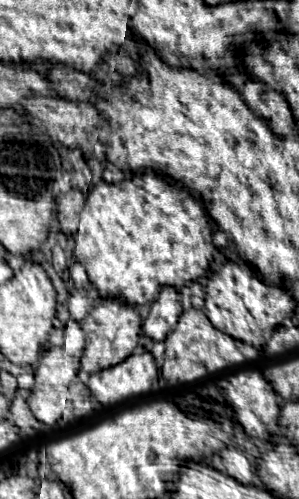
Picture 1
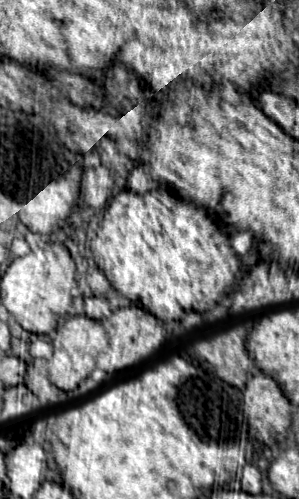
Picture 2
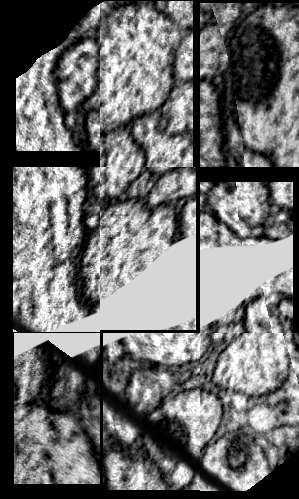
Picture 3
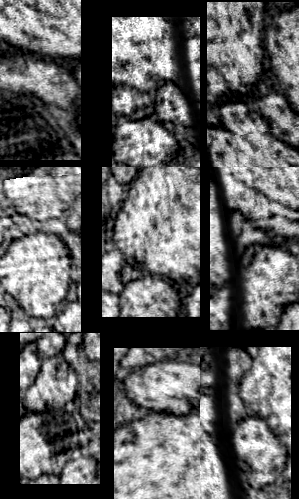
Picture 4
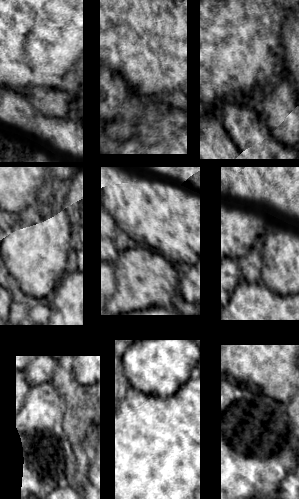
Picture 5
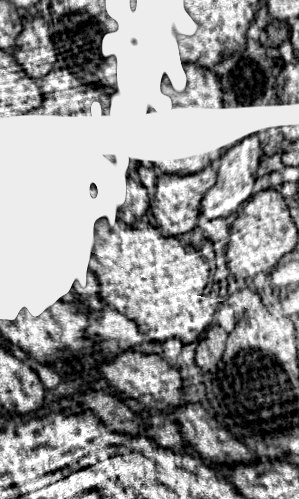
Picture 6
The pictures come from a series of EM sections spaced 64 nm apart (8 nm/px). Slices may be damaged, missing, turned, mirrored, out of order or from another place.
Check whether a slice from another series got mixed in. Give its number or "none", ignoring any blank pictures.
none

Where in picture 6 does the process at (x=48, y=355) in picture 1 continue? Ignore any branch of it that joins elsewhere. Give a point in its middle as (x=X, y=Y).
(x=232, y=187)

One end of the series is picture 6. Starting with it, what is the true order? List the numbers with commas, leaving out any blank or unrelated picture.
6, 4, 5, 2, 3, 1

